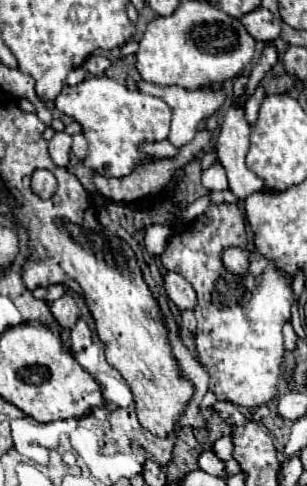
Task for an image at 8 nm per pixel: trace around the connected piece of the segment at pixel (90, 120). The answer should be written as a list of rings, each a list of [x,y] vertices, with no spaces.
[[[91,77],[91,79],[81,81],[75,87],[63,87],[63,91],[55,97],[53,103],[59,113],[73,117],[83,127],[83,135],[89,141],[89,153],[83,159],[83,165],[105,177],[125,177],[125,175],[133,173],[133,169],[137,165],[141,165],[141,161],[155,161],[157,157],[141,153],[141,143],[159,143],[169,137],[169,123],[171,123],[169,105],[159,97],[129,89],[109,77]]]

